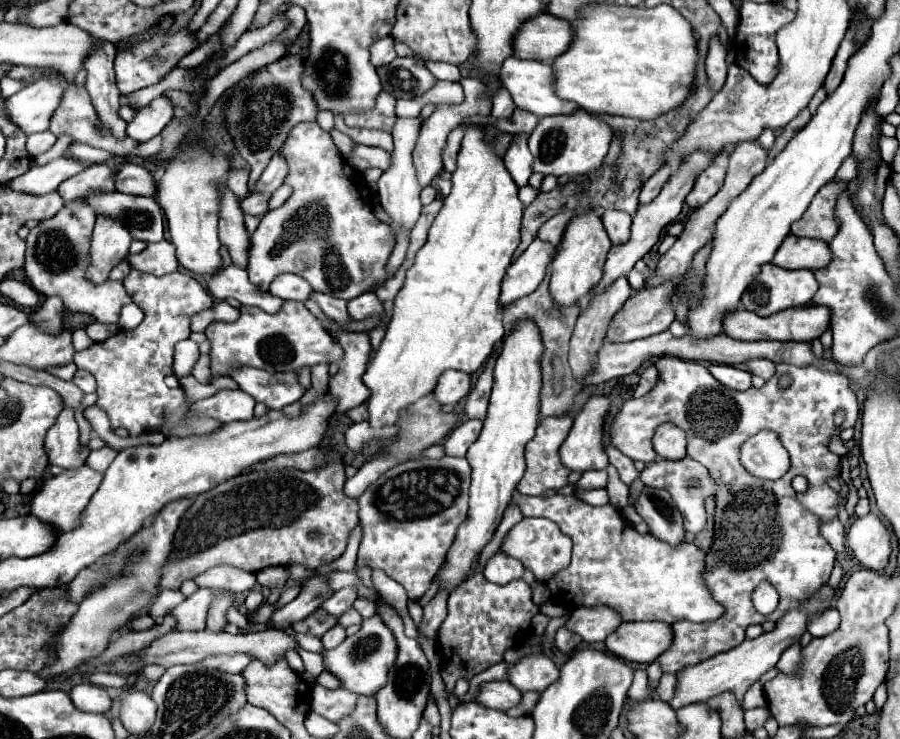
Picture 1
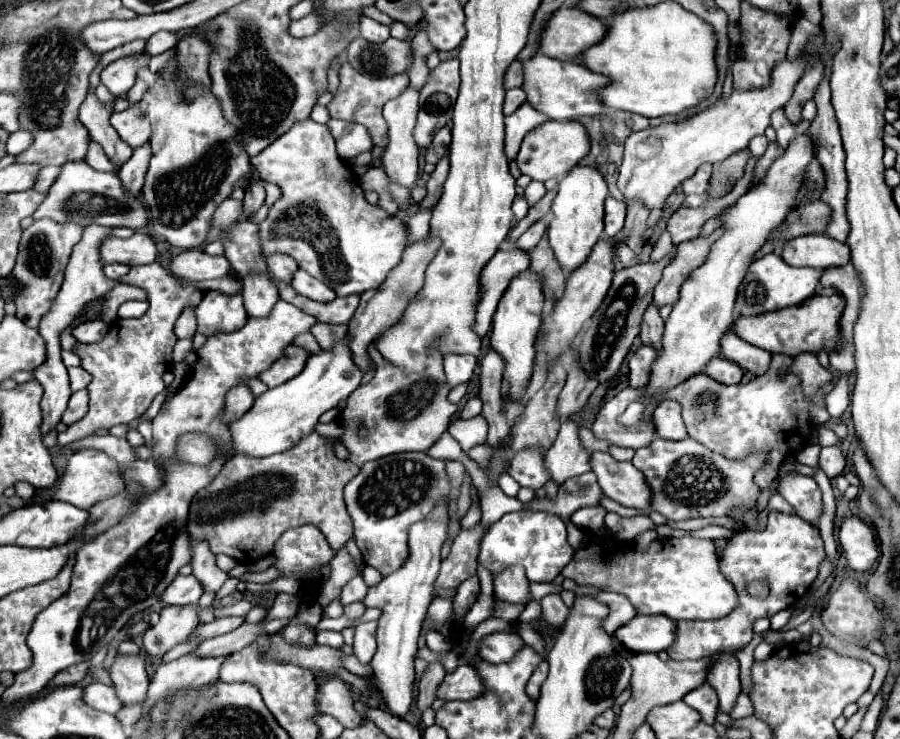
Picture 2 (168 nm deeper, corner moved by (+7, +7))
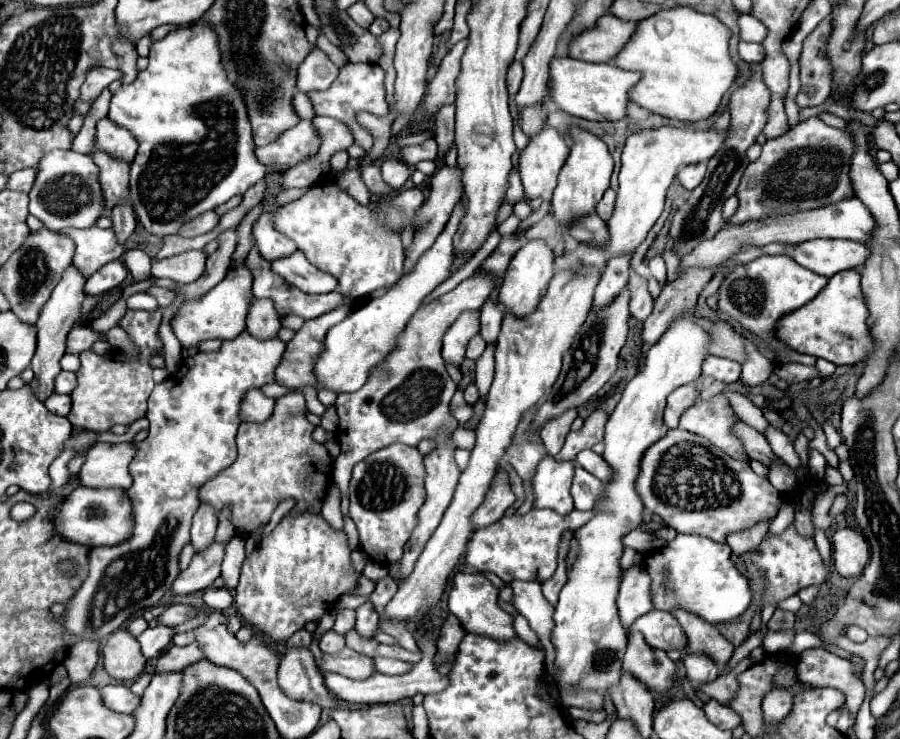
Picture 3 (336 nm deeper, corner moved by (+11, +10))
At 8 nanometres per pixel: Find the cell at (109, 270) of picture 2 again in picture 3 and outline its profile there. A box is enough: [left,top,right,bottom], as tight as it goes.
[84,260,128,296]

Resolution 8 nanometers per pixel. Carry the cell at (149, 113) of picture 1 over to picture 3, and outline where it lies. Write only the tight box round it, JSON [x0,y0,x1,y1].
[94,118,136,164]

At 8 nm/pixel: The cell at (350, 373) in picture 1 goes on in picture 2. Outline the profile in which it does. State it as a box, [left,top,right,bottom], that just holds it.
[348,239,440,373]

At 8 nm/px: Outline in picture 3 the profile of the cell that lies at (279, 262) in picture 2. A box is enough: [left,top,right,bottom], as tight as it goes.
[254,212,296,260]

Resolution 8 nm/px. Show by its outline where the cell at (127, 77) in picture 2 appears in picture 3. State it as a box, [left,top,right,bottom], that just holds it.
[80,68,122,102]

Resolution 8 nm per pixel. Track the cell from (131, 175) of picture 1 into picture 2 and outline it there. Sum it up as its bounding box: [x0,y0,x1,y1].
[84,141,116,173]

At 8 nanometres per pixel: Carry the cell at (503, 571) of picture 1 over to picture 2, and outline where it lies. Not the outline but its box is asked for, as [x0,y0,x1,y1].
[494,565,528,603]

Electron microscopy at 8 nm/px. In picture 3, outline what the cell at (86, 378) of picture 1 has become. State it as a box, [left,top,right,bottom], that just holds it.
[54,372,78,394]

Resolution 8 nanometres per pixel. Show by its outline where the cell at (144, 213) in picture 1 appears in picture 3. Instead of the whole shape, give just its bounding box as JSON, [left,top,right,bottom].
[30,150,104,230]

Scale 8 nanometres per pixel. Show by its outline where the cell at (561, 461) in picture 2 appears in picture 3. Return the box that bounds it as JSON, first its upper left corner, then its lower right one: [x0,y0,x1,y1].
[532,456,574,516]

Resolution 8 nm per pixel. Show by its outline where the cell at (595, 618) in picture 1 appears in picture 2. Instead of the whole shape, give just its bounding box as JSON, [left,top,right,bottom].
[592,591,636,635]

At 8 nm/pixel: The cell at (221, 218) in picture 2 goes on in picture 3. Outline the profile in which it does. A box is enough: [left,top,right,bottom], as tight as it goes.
[178,210,218,238]

